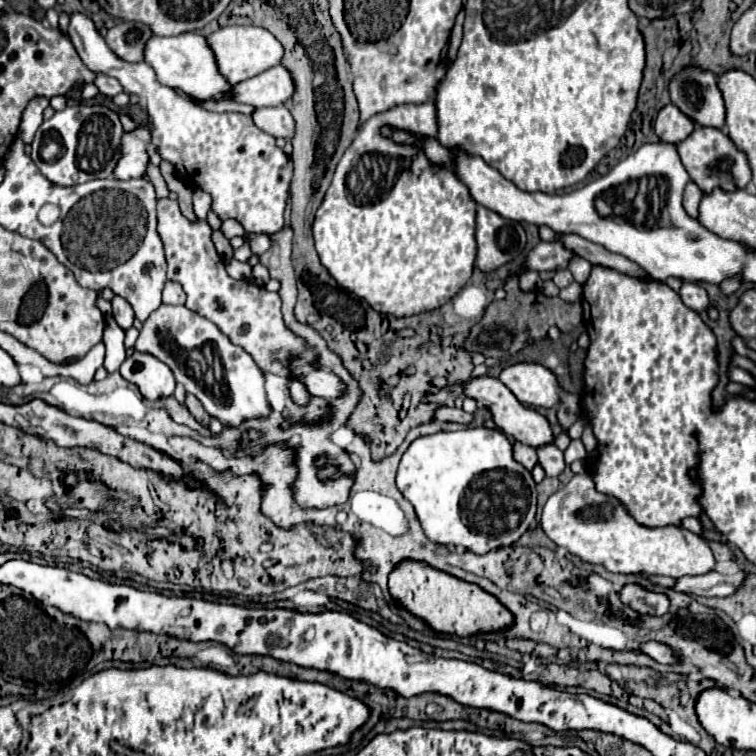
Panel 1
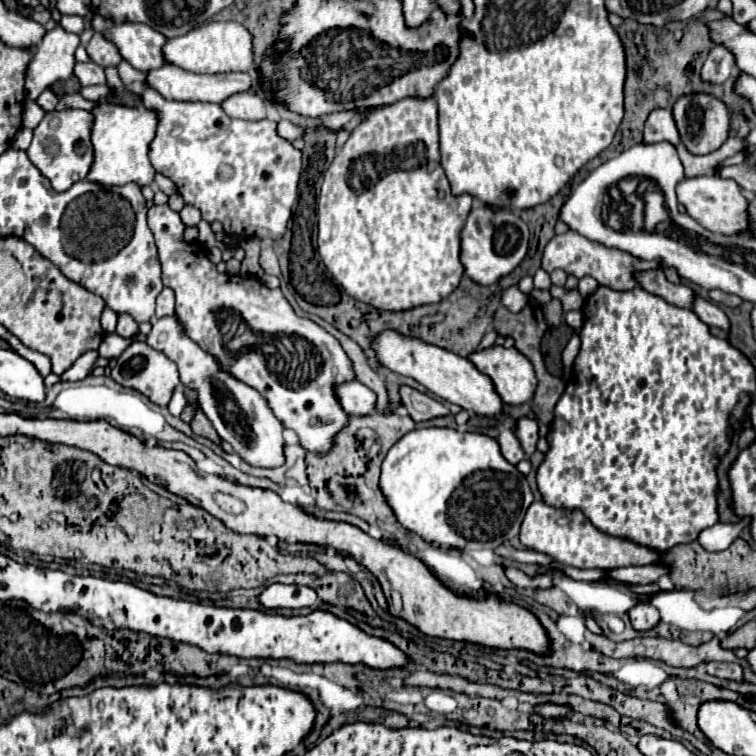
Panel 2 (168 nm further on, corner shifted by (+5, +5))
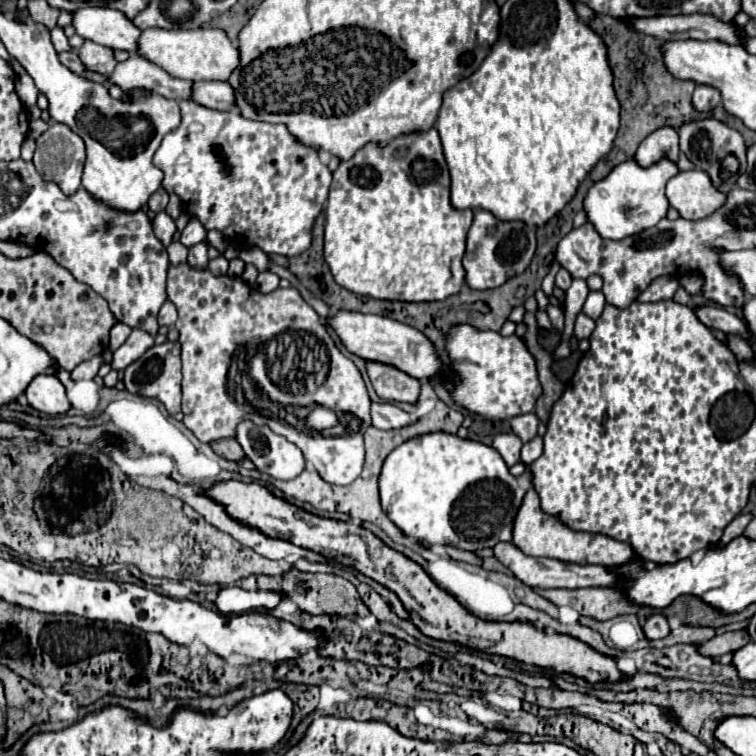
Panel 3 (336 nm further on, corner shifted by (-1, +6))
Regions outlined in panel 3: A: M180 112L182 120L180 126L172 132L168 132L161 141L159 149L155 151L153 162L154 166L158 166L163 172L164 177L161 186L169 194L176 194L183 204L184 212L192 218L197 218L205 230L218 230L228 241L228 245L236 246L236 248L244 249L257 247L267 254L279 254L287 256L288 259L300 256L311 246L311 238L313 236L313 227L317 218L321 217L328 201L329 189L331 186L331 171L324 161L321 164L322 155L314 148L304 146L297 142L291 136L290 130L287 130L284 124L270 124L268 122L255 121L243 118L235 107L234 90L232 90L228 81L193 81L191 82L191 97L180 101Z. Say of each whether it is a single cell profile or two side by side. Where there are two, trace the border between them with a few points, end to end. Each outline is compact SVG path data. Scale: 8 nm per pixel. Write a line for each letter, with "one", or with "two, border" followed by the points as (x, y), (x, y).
A: two, border (190, 99), (212, 109), (235, 109)

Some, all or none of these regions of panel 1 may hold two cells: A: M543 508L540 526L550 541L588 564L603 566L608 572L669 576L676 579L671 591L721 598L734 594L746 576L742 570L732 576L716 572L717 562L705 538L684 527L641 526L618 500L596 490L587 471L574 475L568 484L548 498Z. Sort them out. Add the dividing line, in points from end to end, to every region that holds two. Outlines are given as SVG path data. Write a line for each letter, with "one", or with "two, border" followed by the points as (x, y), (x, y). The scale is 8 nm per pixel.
A: two, border (713, 570), (694, 575), (681, 575), (676, 579)

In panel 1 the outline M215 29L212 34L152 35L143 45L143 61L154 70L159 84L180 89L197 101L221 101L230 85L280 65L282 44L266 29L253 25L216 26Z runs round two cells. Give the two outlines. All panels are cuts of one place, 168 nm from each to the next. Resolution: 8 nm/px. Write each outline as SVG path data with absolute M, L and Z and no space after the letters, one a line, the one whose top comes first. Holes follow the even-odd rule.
M228 25L216 26L216 32L206 32L206 45L214 54L215 64L220 74L226 78L229 84L249 80L261 72L265 72L273 66L280 65L283 56L283 47L275 36L266 29L253 25Z
M184 32L175 36L152 35L143 45L143 61L154 70L159 84L180 89L197 101L221 101L230 89L231 84L220 74L202 32Z

